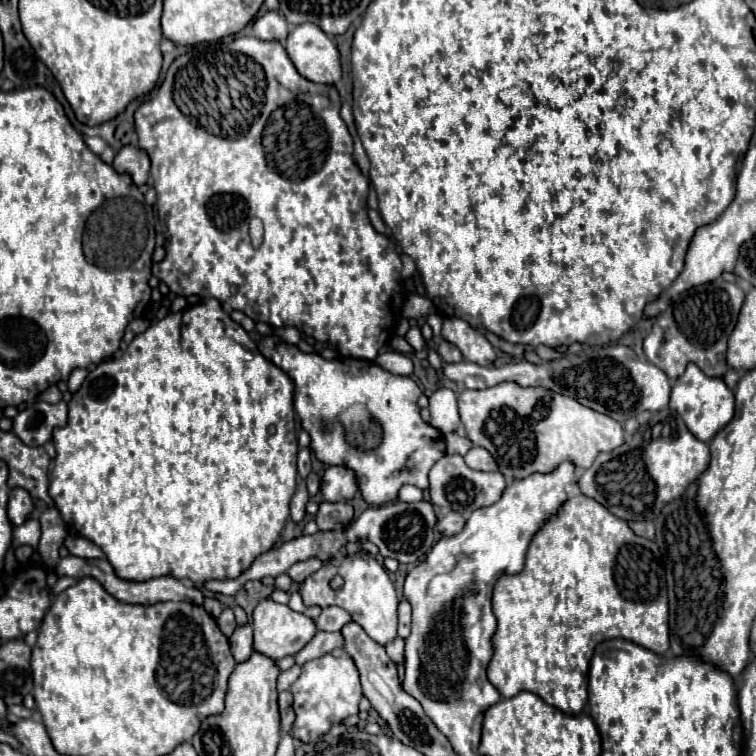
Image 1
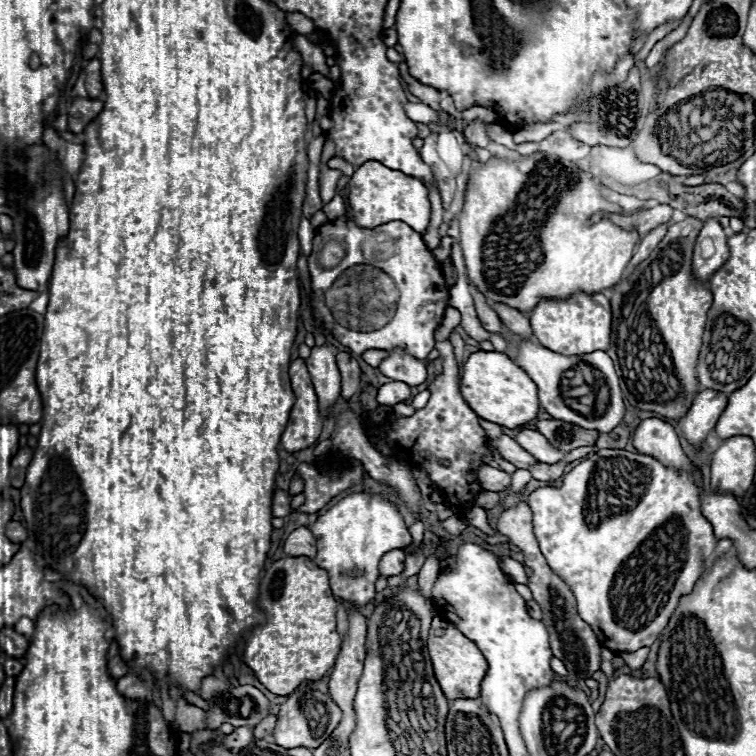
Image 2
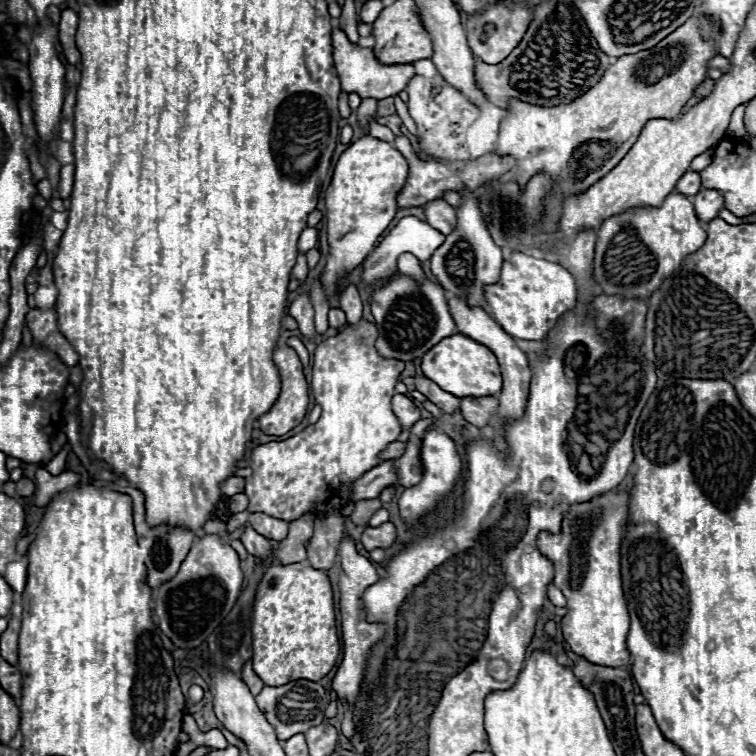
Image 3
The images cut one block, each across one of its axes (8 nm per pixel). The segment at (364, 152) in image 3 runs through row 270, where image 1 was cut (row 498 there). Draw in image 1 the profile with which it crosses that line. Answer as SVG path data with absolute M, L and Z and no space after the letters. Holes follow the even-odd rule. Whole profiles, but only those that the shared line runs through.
M328 466L322 478L320 492L326 502L340 502L350 500L354 492L358 490L358 482L354 478L354 472L344 466Z

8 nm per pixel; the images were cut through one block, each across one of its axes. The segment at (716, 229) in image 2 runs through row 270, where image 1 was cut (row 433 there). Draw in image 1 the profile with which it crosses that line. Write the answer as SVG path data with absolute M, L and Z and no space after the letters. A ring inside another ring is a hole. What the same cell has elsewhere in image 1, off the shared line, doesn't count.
M690 362L686 372L672 386L670 408L682 414L682 420L686 422L688 430L698 440L708 442L718 430L722 430L722 426L726 426L726 422L730 422L730 414L734 414L734 392L726 386L722 378L710 378L696 364Z

